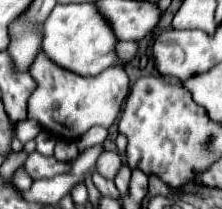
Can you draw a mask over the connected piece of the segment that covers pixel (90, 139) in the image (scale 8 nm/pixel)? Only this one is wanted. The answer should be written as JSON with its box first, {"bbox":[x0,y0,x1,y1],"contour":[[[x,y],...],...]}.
{"bbox":[77,127,107,153],"contour":[[[93,127],[93,129],[89,129],[81,139],[77,139],[77,147],[79,147],[79,151],[83,153],[85,149],[89,149],[89,147],[93,147],[93,145],[101,145],[101,143],[105,141],[105,137],[107,137],[107,129],[103,129],[103,127]]]}

